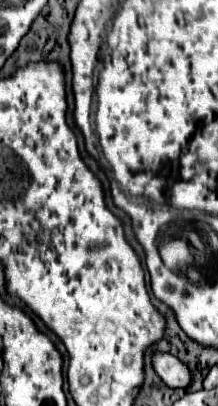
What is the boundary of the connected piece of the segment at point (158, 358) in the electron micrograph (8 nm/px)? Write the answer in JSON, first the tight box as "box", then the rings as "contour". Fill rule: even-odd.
{"box":[152,352,192,388],"contour":[[[154,352],[152,366],[164,384],[170,388],[188,388],[192,382],[190,370],[170,352]]]}

